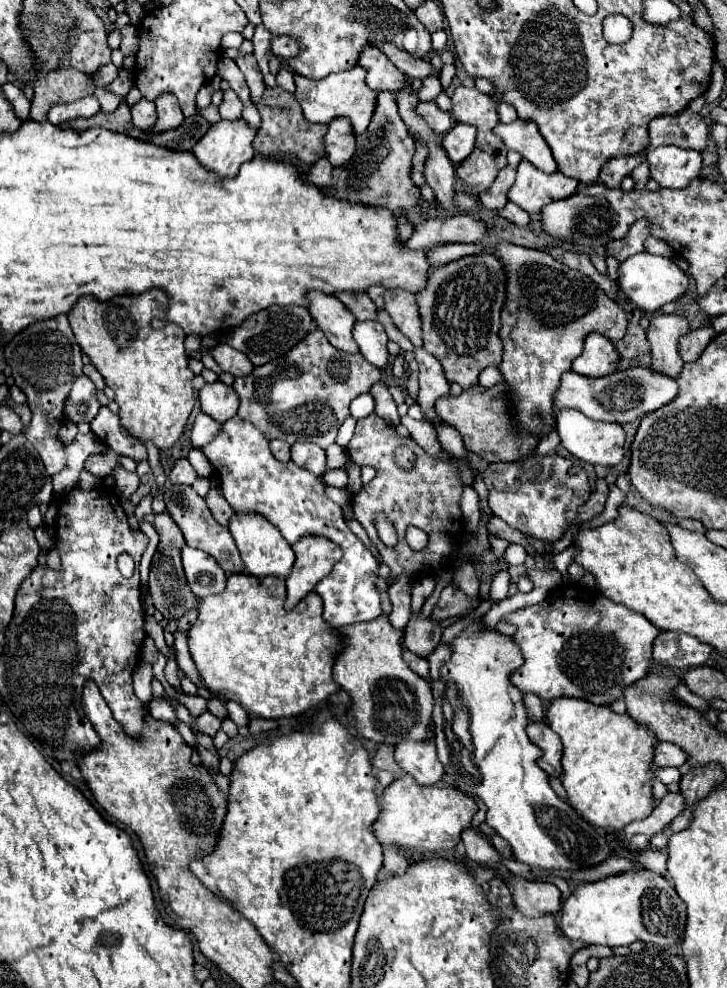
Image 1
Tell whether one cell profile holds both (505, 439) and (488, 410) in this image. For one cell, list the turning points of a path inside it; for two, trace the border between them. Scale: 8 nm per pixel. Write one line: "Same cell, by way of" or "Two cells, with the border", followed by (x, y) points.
Same cell, by way of (501, 424)

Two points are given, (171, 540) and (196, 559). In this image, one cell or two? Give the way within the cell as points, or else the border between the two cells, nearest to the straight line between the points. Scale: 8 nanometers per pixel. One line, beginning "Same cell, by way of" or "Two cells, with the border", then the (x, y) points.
Two cells, with the border (185, 545), (181, 551), (181, 561), (185, 572), (186, 582), (188, 583), (190, 590), (194, 593), (194, 596), (196, 596), (197, 599), (199, 599)

